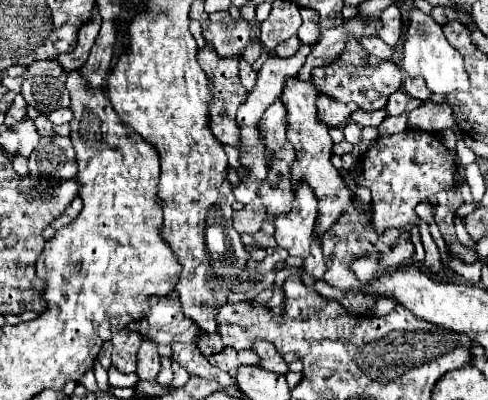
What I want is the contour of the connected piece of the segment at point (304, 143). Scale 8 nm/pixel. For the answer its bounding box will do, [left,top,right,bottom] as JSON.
[282,79,354,233]

